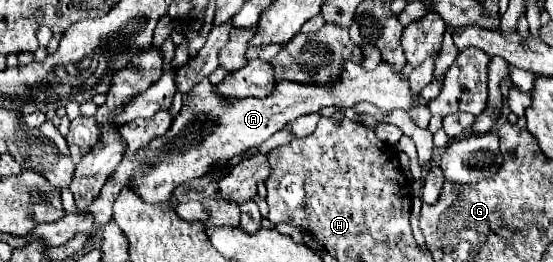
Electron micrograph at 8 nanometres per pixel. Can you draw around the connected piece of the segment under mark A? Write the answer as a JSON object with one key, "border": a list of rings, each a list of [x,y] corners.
{"border":[[[345,63],[337,83],[331,81],[329,85],[301,85],[295,81],[279,81],[273,93],[263,99],[247,97],[229,103],[219,101],[213,93],[209,79],[205,79],[187,93],[181,113],[173,119],[173,125],[165,135],[153,139],[147,147],[139,149],[133,157],[125,157],[117,165],[97,199],[93,199],[93,203],[89,205],[89,209],[83,211],[83,215],[93,215],[97,227],[109,223],[113,215],[113,203],[119,191],[127,185],[149,203],[167,201],[173,189],[181,183],[207,175],[213,165],[223,165],[225,161],[247,151],[249,147],[259,147],[275,131],[283,129],[289,121],[321,111],[323,107],[353,107],[359,101],[369,101],[375,103],[383,113],[389,113],[393,109],[407,111],[413,99],[415,97],[409,91],[407,79],[403,79],[401,73],[393,71],[385,63],[379,63],[379,67],[373,71],[365,71],[355,63]]]}

